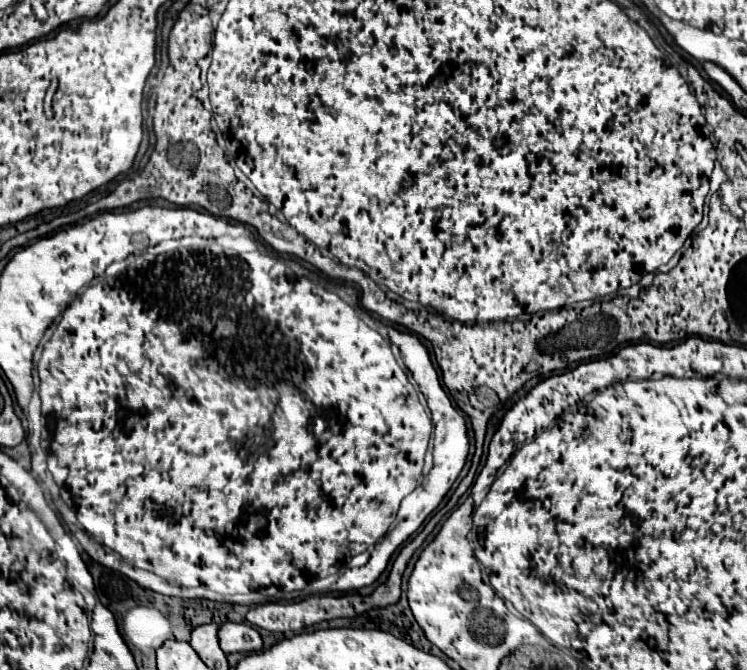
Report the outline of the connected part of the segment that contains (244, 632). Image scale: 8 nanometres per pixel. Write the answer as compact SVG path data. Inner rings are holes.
M223 623L219 639L221 639L221 649L225 653L255 653L263 649L263 639L259 631L251 625Z

